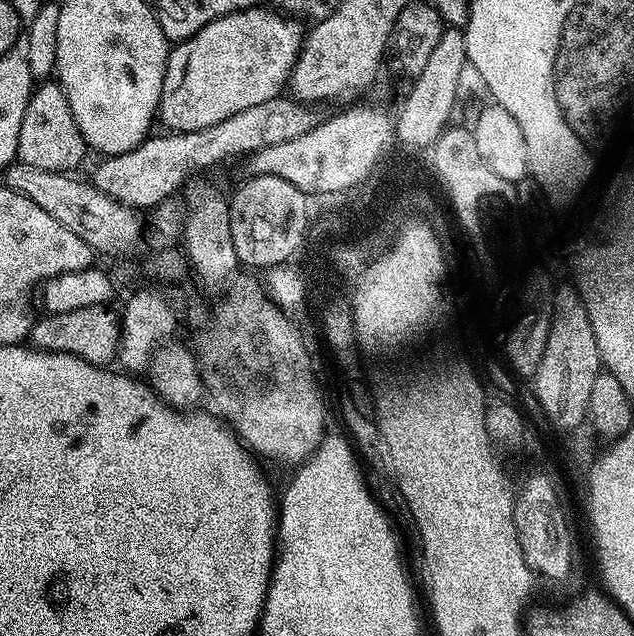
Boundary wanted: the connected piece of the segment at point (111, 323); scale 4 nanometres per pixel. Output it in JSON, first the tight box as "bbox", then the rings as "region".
{"bbox":[27,304,121,366],"region":[[[100,304],[86,306],[83,310],[69,310],[67,314],[45,314],[34,319],[27,337],[32,347],[42,352],[66,352],[92,364],[109,366],[117,360],[121,348],[121,318],[112,307]]]}

